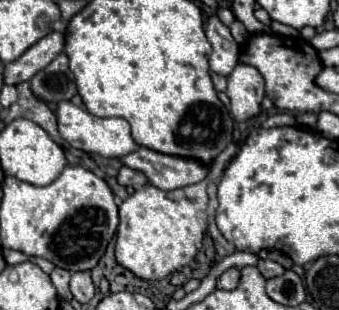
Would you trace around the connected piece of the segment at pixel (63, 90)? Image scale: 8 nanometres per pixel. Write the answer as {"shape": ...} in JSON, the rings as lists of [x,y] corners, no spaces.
{"shape":[[[60,53],[46,69],[38,71],[30,79],[32,91],[36,97],[58,103],[62,99],[72,99],[76,95],[76,85],[74,85],[74,75],[68,69],[68,57]]]}

